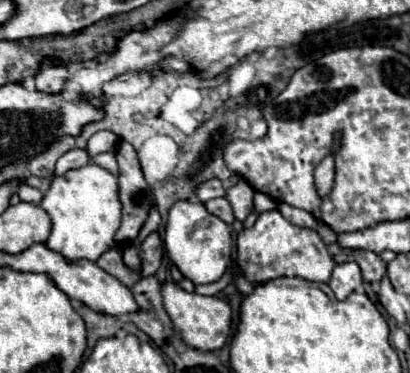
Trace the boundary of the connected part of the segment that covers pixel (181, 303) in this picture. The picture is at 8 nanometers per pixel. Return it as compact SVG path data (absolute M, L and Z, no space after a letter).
M165 281L161 285L161 295L165 313L171 317L177 333L189 347L197 347L201 351L217 351L223 347L231 331L231 307L223 299L187 293L171 281Z

